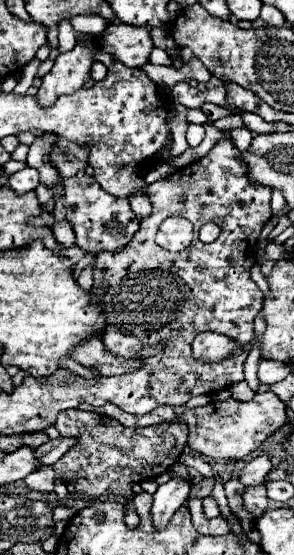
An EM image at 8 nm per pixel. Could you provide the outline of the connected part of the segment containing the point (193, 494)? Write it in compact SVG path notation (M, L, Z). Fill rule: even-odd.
M214 477L204 478L202 482L198 482L198 484L194 484L192 486L192 490L190 490L190 498L206 498L210 492L212 492L212 488L214 488Z

